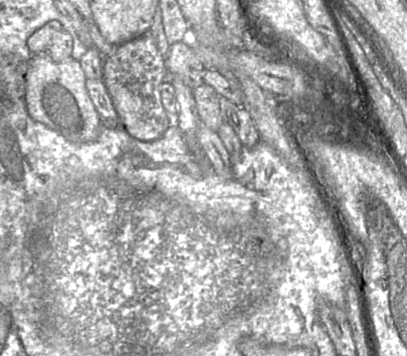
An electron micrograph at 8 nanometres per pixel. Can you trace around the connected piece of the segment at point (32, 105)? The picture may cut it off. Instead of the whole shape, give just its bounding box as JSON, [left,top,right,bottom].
[25,52,103,142]

